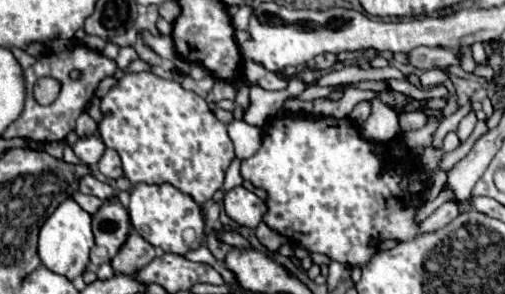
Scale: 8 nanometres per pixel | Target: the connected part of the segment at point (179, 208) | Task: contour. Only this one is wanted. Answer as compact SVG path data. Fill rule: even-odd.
M137 184L131 194L131 204L129 204L129 216L133 228L155 248L163 252L175 252L175 254L185 254L189 248L183 244L181 234L187 228L193 228L197 232L197 242L195 248L201 244L205 238L205 216L201 206L185 192L171 184Z

